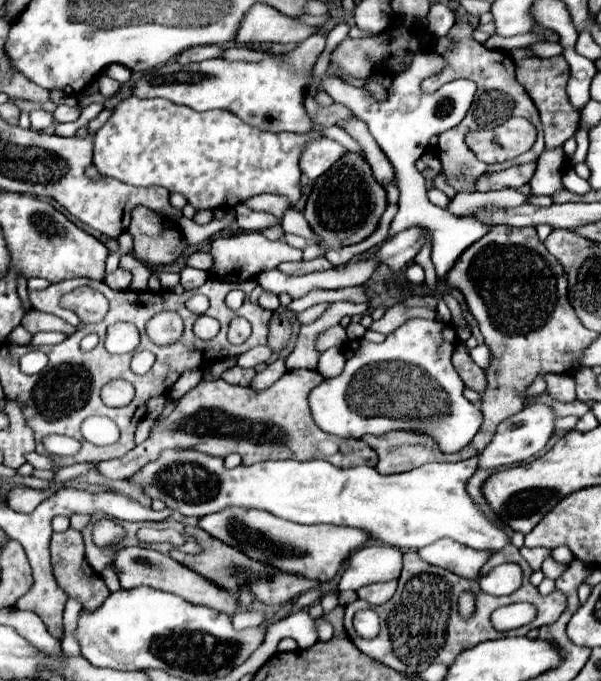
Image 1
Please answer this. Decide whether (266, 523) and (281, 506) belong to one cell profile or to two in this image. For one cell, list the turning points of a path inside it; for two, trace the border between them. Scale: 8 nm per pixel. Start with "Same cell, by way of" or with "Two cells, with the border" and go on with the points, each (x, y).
Two cells, with the border (199, 518), (207, 514), (220, 512), (231, 506), (236, 506), (264, 510), (274, 514), (277, 518), (296, 522), (297, 524), (328, 524), (358, 528)

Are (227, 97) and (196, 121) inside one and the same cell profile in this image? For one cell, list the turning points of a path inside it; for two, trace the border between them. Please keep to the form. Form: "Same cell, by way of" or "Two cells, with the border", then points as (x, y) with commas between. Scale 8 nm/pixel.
Two cells, with the border (147, 99), (164, 98), (175, 104), (188, 106), (197, 112), (216, 109), (228, 110), (239, 116), (243, 122), (270, 132)

